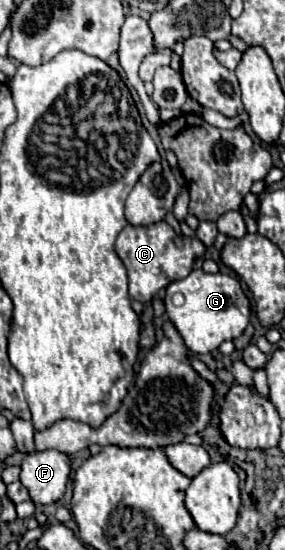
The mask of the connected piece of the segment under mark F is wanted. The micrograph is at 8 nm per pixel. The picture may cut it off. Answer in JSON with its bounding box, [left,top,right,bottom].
[21,451,71,503]

